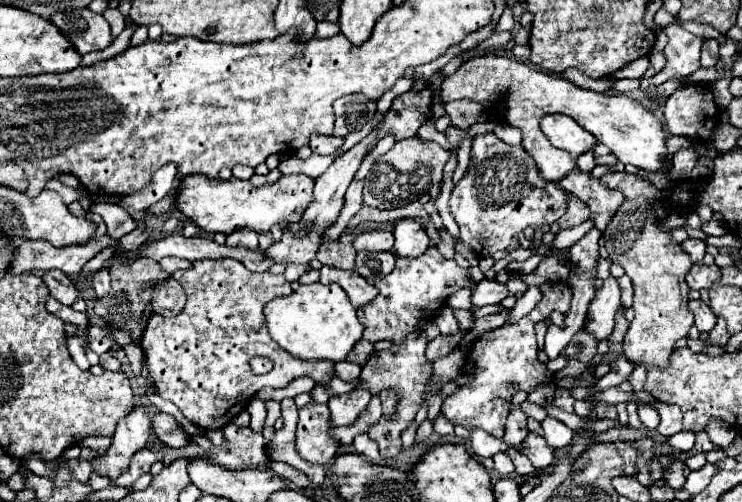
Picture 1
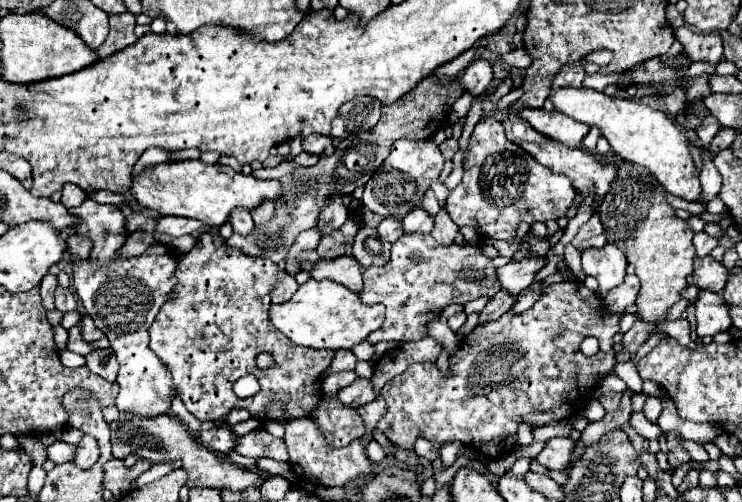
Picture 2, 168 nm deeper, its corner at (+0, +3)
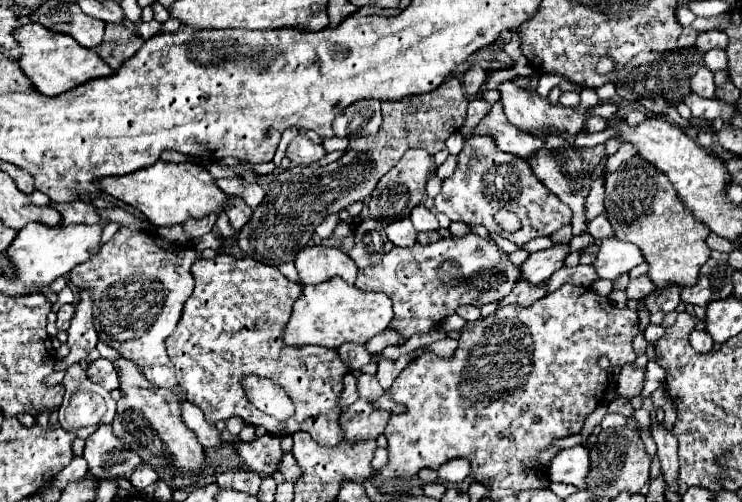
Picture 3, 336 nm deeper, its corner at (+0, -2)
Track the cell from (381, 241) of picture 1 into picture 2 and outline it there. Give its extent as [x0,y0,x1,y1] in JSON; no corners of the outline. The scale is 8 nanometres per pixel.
[379,217,405,243]

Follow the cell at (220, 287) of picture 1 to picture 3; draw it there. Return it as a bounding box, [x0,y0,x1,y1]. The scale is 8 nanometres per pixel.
[165,254,347,446]

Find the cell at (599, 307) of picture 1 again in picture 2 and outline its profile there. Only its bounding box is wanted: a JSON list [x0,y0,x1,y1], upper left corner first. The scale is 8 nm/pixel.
[583,245,625,297]

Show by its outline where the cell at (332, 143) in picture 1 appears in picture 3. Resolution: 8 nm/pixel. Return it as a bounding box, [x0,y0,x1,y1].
[287,134,327,166]

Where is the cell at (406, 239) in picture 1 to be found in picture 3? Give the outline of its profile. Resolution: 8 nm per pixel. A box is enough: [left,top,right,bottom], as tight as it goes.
[411,204,439,232]

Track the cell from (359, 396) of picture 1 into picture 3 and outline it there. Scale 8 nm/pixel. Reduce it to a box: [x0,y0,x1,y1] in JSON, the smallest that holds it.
[357,374,383,402]

